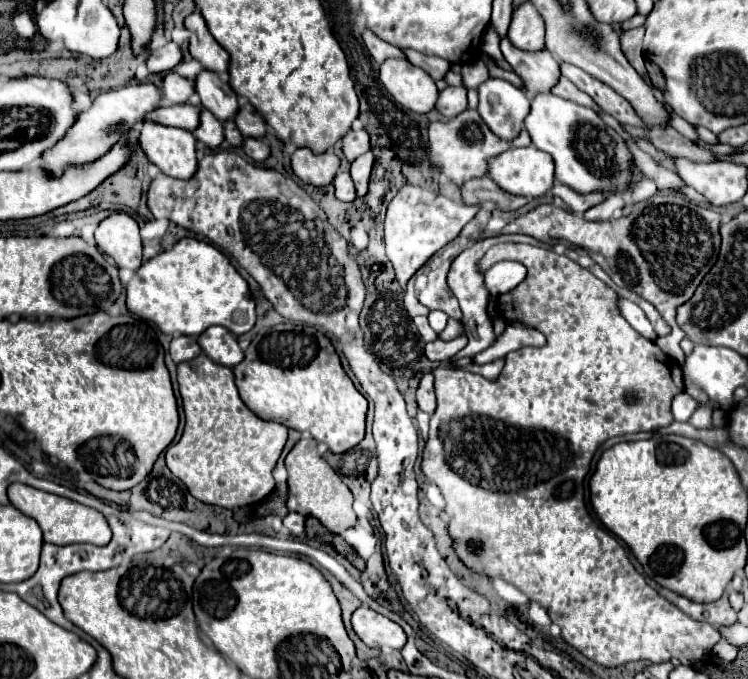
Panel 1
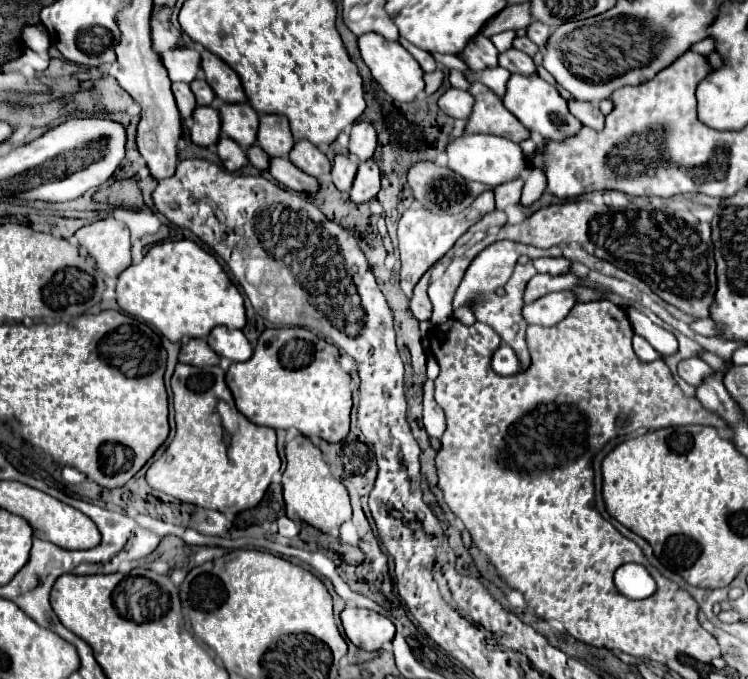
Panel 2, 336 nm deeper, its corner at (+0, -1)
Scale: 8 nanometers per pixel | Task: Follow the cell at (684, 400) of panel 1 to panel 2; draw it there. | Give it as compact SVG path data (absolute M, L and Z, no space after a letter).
M686 358L686 360L678 362L678 374L694 388L704 380L704 376L710 376L710 372L714 372L714 370L700 358Z

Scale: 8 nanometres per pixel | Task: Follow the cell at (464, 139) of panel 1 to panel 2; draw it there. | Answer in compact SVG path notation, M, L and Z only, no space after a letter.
M472 82L468 92L476 98L474 110L468 118L468 134L504 134L504 138L512 142L530 138L530 130L520 126L520 120L504 108L502 98L498 98L490 88L480 82Z

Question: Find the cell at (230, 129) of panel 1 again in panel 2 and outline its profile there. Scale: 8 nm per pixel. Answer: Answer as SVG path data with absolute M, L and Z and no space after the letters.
M254 144L252 148L248 148L248 160L250 160L250 164L252 164L254 168L258 168L258 170L268 170L270 158L268 158L268 154L264 154L264 150L260 150L258 144Z

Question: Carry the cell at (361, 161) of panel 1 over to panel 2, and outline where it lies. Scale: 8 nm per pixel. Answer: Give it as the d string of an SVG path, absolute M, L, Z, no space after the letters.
M374 160L360 162L358 174L354 178L354 186L350 190L350 200L354 204L362 204L372 200L380 190L380 170Z

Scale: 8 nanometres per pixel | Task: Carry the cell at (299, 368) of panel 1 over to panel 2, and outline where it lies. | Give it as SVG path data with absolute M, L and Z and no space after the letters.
M304 328L264 330L252 358L234 362L226 372L226 382L236 408L258 426L296 428L304 436L318 436L326 442L340 442L348 434L352 410L350 374L340 366L338 348Z

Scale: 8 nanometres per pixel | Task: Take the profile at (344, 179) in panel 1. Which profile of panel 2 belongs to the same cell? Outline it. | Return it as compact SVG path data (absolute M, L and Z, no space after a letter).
M336 156L332 160L332 182L340 192L348 192L352 188L352 182L356 178L356 162L348 160L346 156Z

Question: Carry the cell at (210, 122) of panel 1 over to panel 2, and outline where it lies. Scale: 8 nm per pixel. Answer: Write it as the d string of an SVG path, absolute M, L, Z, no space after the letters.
M222 136L216 146L218 146L218 156L228 172L238 172L242 166L246 166L248 156L236 142L232 142L232 138Z

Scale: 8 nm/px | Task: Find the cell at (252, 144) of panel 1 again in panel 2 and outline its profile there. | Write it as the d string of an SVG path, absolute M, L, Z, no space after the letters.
M272 158L270 160L270 174L286 188L306 194L316 194L320 190L320 180L300 172L288 158Z

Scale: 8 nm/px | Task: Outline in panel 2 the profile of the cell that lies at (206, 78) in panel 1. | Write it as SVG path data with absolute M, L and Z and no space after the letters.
M224 104L220 108L222 132L232 138L242 150L256 144L258 130L258 114L250 104Z

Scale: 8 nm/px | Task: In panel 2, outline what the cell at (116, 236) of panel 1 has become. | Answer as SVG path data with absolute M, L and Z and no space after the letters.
M106 218L88 224L76 232L80 246L96 260L96 268L106 276L116 278L132 262L130 258L130 230L124 222Z

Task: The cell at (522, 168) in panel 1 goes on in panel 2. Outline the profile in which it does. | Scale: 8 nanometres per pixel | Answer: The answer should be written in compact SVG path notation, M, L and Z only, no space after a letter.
M464 134L460 138L454 138L446 146L448 154L448 168L460 174L466 180L476 180L486 186L498 186L504 182L510 182L518 178L526 168L526 158L522 154L522 148L502 136L490 136L490 134Z

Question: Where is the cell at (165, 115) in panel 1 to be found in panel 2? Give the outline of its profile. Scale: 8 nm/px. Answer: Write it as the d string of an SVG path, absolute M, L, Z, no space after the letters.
M198 106L192 114L194 124L190 128L190 140L198 146L212 146L220 138L220 114L212 106Z

